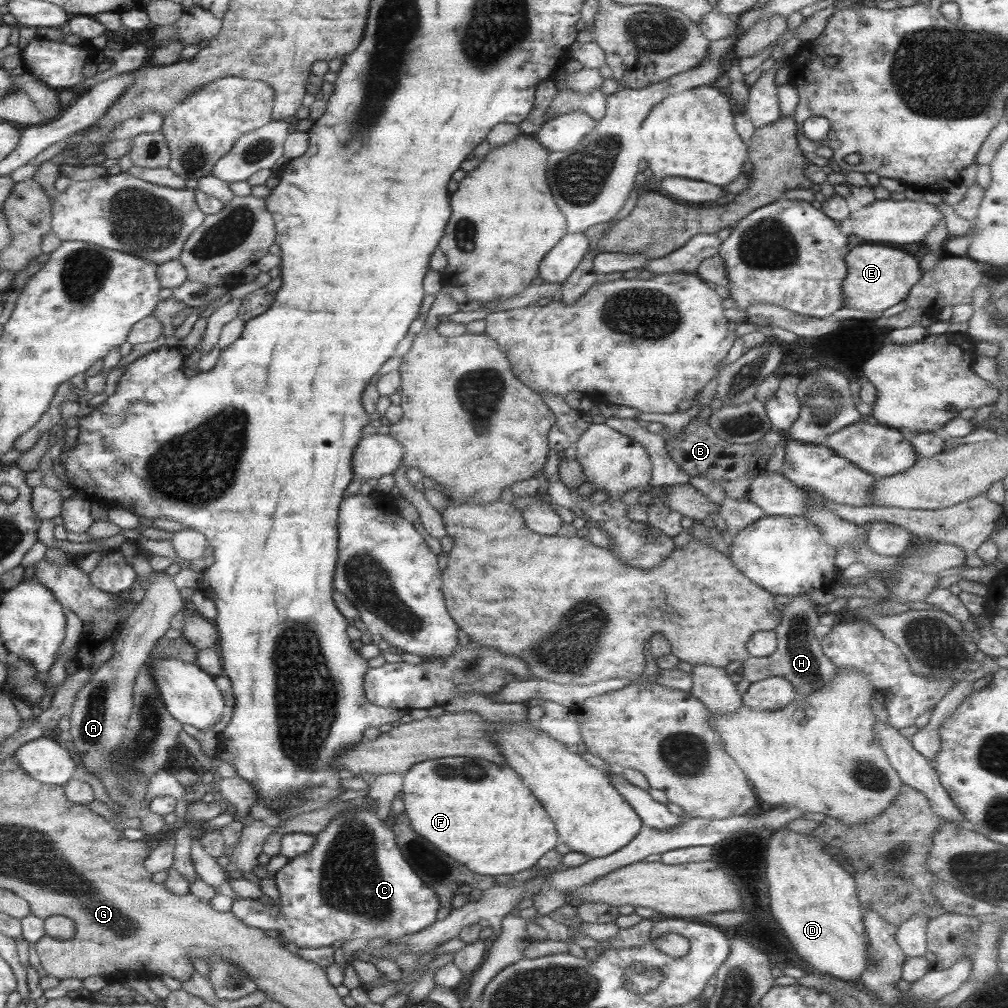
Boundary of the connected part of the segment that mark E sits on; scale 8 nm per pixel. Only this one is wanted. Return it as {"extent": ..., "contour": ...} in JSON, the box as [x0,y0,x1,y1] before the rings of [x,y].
{"extent":[840,246,922,312],"contour":[[[855,246],[853,250],[849,249],[844,260],[847,270],[840,286],[844,298],[843,307],[863,312],[882,312],[901,302],[922,273],[913,256],[887,246]]]}

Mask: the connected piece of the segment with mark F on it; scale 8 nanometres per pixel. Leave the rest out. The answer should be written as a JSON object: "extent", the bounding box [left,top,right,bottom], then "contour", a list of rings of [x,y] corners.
{"extent":[400,756,558,876],"contour":[[[462,756],[425,759],[424,761],[410,766],[404,772],[402,775],[402,789],[400,791],[403,792],[403,812],[408,818],[411,828],[415,830],[419,836],[423,836],[431,846],[435,846],[439,852],[443,852],[445,856],[449,856],[451,860],[455,860],[457,864],[465,866],[465,868],[475,872],[475,874],[499,876],[499,874],[515,874],[520,870],[525,870],[525,868],[532,868],[533,864],[535,864],[545,852],[551,850],[558,844],[556,841],[557,836],[555,836],[556,830],[554,829],[554,824],[549,818],[549,815],[545,812],[541,803],[537,802],[536,798],[533,798],[533,794],[527,790],[527,786],[519,780],[519,775],[514,773],[513,770],[505,764],[496,765],[483,759]]]}

